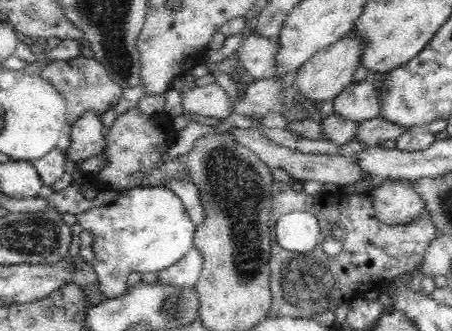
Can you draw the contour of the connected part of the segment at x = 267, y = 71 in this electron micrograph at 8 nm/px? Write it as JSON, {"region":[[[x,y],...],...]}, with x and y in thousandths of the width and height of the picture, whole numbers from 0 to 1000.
{"region":[[[551,94],[518,157],[527,196],[542,202],[564,242],[611,233],[617,133]]]}

